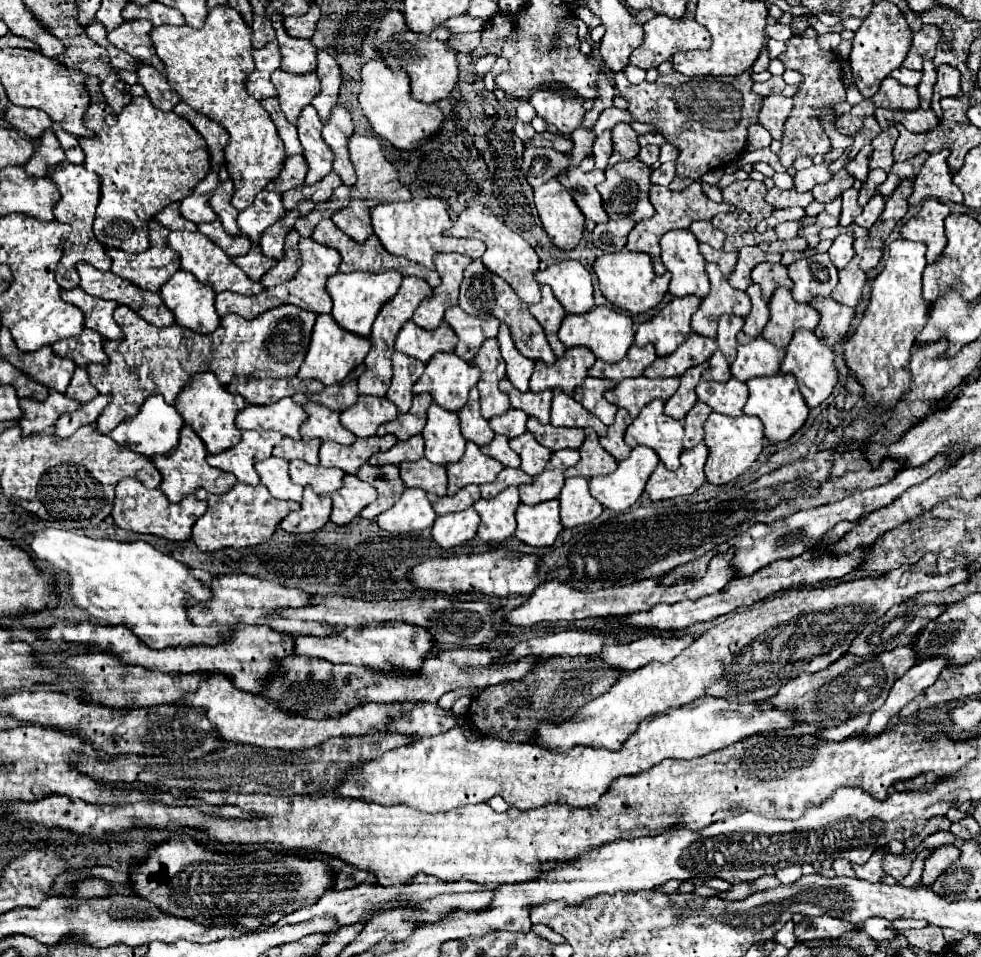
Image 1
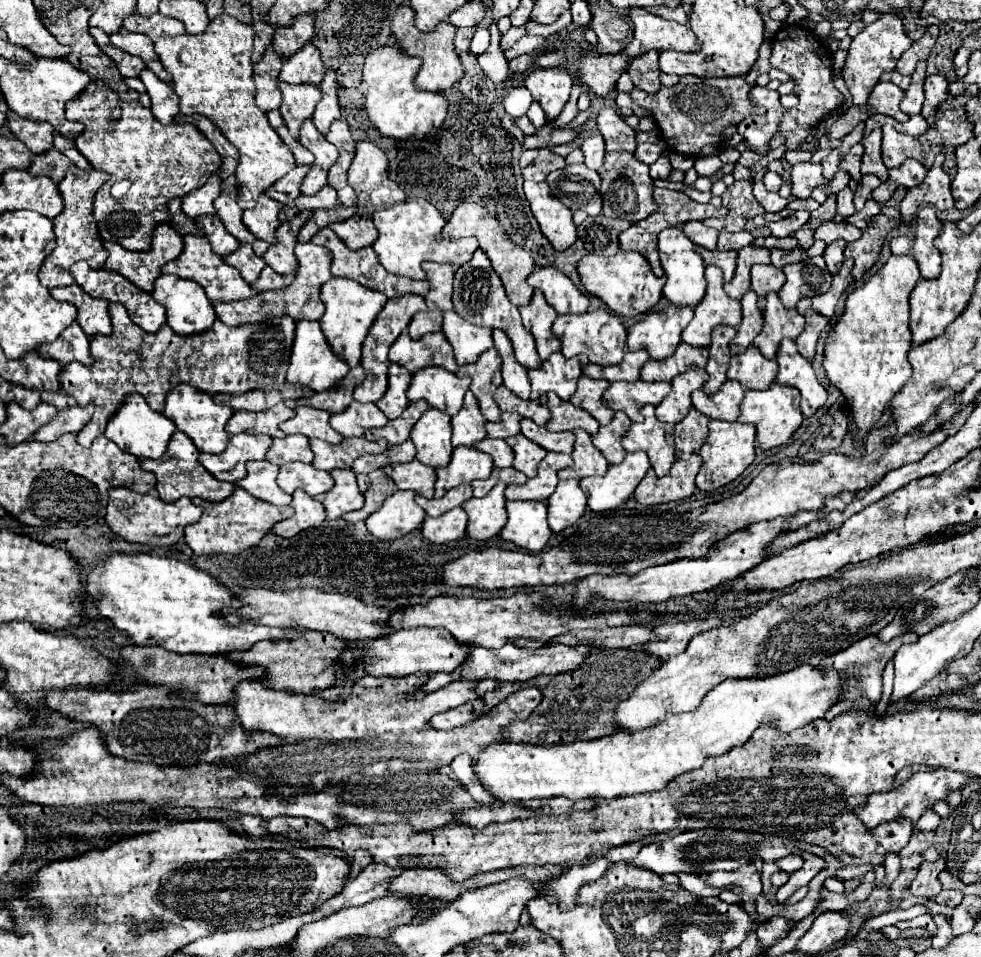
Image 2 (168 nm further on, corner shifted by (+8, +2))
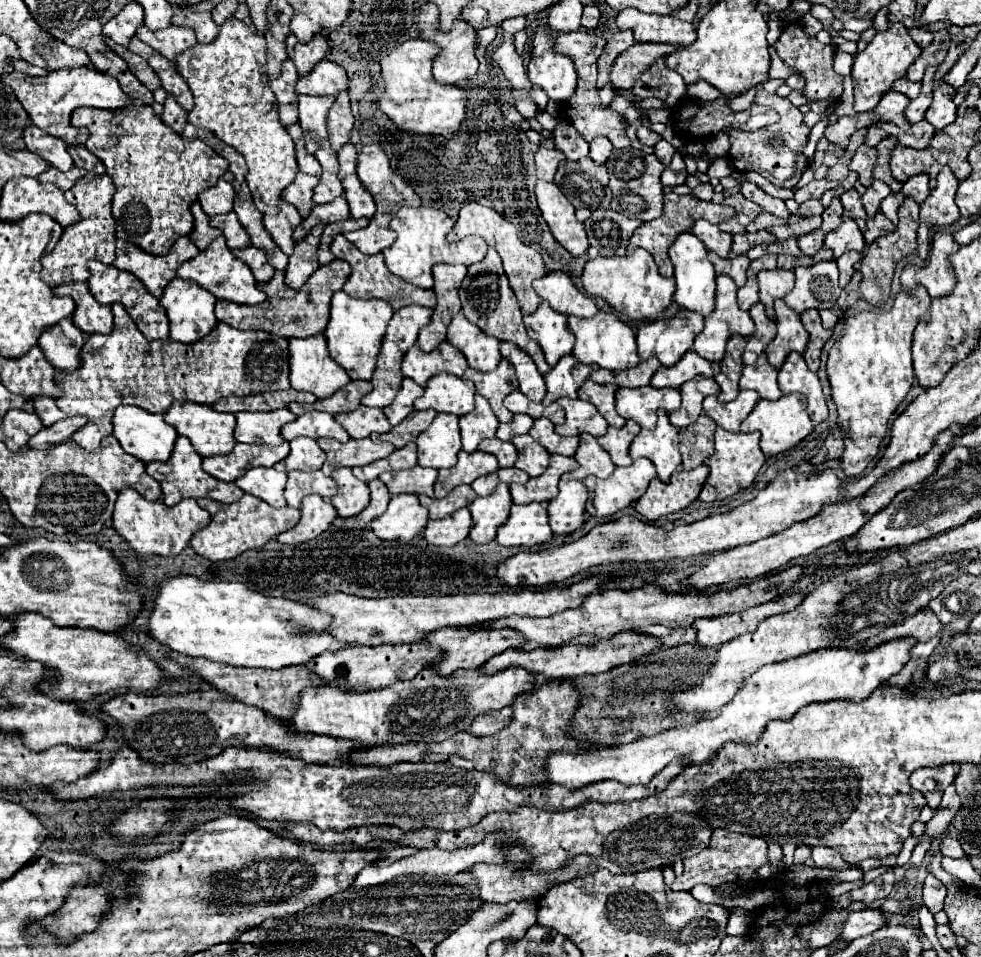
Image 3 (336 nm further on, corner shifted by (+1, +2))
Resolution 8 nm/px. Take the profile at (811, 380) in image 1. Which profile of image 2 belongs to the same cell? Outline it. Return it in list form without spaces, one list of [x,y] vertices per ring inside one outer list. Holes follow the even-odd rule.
[[[784,339],[780,343],[776,361],[780,365],[776,383],[796,387],[802,395],[800,409],[802,409],[804,417],[810,417],[818,407],[822,407],[826,403],[826,389],[818,383],[812,363],[808,359],[804,359],[804,355],[798,353],[796,343],[792,339]]]

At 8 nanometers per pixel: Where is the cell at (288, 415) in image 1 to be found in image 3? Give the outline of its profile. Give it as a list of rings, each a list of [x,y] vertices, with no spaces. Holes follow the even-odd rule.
[[[275,409],[265,413],[237,413],[235,417],[237,417],[237,427],[235,427],[237,443],[251,443],[251,445],[283,443],[279,429],[285,423],[297,419],[289,409]]]

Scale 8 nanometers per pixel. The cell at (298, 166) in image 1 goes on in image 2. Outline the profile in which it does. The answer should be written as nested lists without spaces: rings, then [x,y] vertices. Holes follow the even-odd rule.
[[[296,165],[290,173],[272,183],[264,193],[282,205],[290,205],[300,195],[300,183],[308,171],[310,171],[308,165]]]

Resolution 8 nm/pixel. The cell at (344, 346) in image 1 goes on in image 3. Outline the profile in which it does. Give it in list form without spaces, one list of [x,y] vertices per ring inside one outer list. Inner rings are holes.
[[[315,335],[307,339],[289,339],[289,381],[291,389],[311,391],[317,399],[325,399],[331,397],[335,391],[339,391],[343,385],[347,385],[351,379],[341,369],[341,365],[331,359],[325,337]]]

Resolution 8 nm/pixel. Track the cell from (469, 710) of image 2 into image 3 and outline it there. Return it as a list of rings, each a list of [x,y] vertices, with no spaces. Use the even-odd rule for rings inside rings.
[[[505,707],[505,709],[499,709],[499,711],[491,711],[487,715],[481,715],[477,717],[471,727],[469,727],[469,733],[471,735],[477,735],[477,737],[483,737],[483,735],[495,735],[497,731],[505,729],[513,719],[513,709],[511,707]]]

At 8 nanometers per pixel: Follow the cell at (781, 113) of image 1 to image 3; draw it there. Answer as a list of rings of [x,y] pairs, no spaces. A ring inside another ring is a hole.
[[[757,89],[757,97],[755,99],[763,99],[761,105],[769,105],[771,109],[775,109],[779,113],[779,121],[771,127],[753,131],[753,133],[743,133],[743,131],[729,131],[729,141],[731,141],[731,149],[729,149],[729,163],[735,171],[757,171],[759,175],[763,175],[767,181],[771,181],[777,187],[783,189],[793,189],[799,183],[799,175],[809,167],[809,161],[799,161],[803,147],[807,143],[809,131],[811,127],[807,127],[803,123],[803,113],[791,105],[789,99],[779,97],[777,93],[767,93],[765,89]]]

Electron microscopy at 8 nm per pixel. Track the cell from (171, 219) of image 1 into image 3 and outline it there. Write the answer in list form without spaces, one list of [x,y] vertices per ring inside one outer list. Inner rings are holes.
[[[195,201],[191,207],[191,213],[195,217],[195,229],[191,231],[191,241],[203,251],[207,249],[207,245],[219,237],[219,229],[211,229],[209,225],[209,217],[203,213],[201,205]]]

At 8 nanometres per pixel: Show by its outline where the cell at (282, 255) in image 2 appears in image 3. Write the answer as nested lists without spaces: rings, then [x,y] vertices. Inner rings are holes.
[[[317,225],[303,241],[295,243],[295,251],[289,257],[289,265],[285,271],[285,283],[295,291],[299,291],[301,285],[307,283],[311,273],[315,273],[315,269],[319,269],[317,249],[319,249],[323,229],[325,229],[323,225]]]

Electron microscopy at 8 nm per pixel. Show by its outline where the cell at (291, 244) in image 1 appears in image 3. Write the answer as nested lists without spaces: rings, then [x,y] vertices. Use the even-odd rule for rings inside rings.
[[[275,271],[275,275],[273,275],[271,281],[267,281],[267,283],[259,283],[257,287],[259,287],[261,291],[265,291],[267,297],[293,297],[295,291],[293,291],[291,287],[287,287],[283,279],[285,279],[283,271]]]

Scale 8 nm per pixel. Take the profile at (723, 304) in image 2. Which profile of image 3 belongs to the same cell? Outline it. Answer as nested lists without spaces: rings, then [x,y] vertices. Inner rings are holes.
[[[717,277],[717,303],[715,311],[705,319],[703,333],[697,335],[693,351],[707,361],[721,361],[725,343],[733,335],[751,337],[753,321],[747,311],[737,305],[737,287],[731,277]]]

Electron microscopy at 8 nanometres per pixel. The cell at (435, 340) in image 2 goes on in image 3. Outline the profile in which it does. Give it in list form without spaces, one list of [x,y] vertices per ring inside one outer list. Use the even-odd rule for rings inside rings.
[[[443,341],[431,353],[425,353],[417,345],[413,345],[403,359],[403,375],[423,387],[437,373],[451,373],[461,377],[465,369],[467,369],[467,359],[449,341]]]

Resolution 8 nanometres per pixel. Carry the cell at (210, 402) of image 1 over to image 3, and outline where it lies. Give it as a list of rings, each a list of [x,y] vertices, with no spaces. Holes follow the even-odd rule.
[[[175,401],[171,409],[165,413],[165,421],[175,427],[175,431],[191,441],[195,451],[203,457],[211,455],[227,455],[235,447],[235,415],[231,413],[219,413],[211,409],[209,405],[197,405],[197,403],[187,403],[187,401]]]

